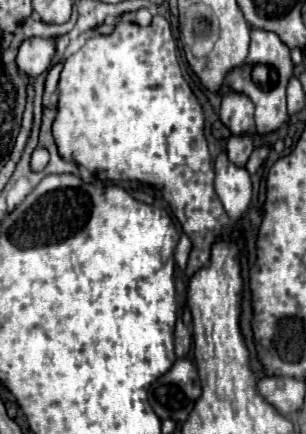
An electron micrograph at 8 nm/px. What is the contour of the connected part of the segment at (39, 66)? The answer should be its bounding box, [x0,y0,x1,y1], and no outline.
[16,38,54,78]

